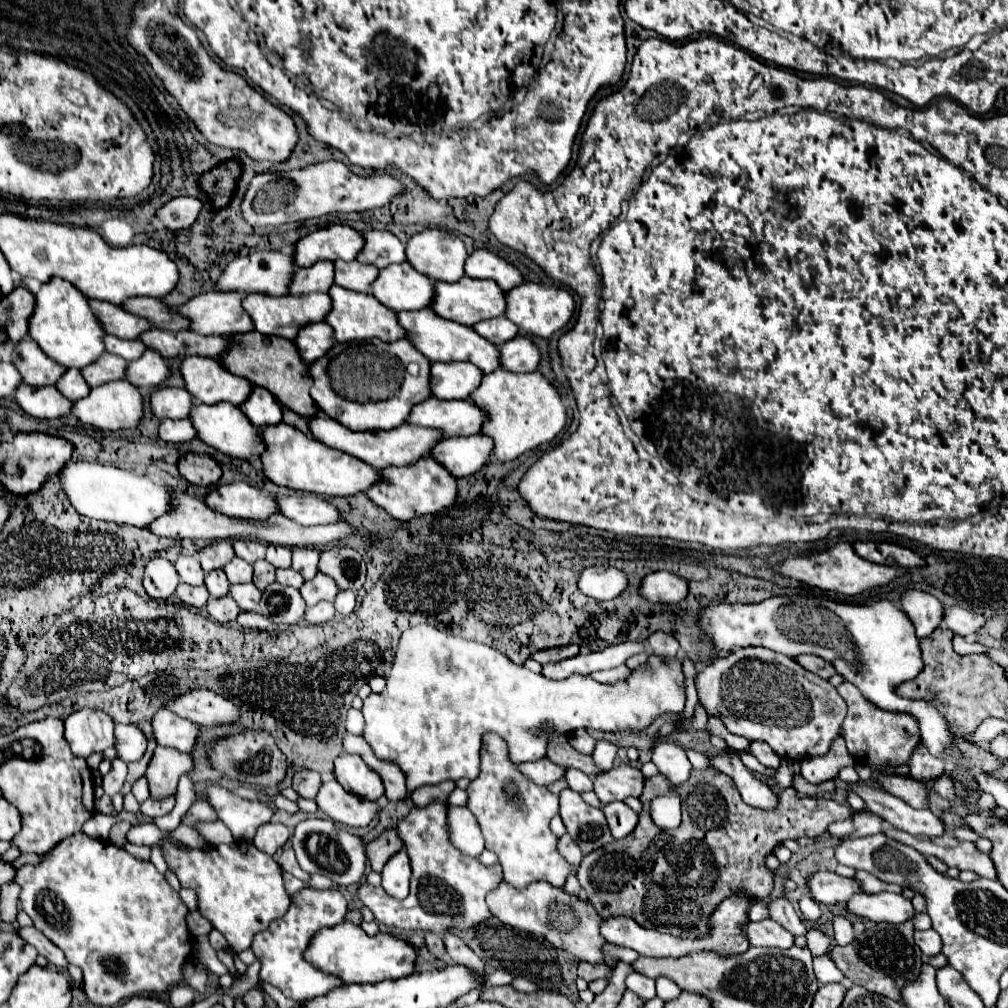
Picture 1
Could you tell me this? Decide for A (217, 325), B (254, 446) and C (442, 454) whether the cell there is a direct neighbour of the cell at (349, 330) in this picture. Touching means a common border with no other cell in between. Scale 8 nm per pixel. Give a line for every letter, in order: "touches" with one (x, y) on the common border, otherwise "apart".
A: apart
B: apart
C: apart

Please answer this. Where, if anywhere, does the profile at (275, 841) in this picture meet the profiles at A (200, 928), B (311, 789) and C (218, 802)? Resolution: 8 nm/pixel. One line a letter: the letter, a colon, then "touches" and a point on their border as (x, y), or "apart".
A: apart
B: apart
C: touches (259, 828)

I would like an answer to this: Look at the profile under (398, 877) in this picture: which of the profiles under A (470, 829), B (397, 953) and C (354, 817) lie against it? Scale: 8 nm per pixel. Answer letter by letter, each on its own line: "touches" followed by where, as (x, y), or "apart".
A: apart
B: apart
C: apart

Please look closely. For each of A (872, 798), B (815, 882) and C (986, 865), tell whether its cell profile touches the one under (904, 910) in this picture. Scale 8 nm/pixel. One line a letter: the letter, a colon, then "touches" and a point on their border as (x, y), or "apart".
A: apart
B: touches (851, 896)
C: apart

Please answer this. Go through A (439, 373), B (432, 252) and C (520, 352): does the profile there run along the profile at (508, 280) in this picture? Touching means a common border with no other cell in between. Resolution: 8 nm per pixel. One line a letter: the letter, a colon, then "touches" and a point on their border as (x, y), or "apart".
A: apart
B: touches (464, 264)
C: apart

